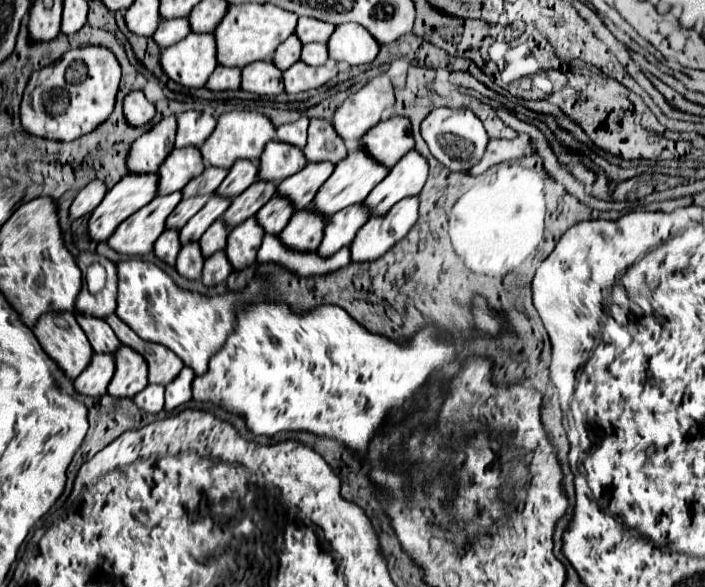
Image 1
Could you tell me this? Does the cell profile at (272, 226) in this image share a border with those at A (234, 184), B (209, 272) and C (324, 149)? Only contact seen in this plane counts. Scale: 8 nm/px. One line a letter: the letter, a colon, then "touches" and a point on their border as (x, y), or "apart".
A: apart
B: apart
C: apart

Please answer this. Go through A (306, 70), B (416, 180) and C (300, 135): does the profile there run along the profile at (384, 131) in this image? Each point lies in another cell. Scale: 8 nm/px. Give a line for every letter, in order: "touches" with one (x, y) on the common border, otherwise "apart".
A: apart
B: touches (402, 157)
C: apart

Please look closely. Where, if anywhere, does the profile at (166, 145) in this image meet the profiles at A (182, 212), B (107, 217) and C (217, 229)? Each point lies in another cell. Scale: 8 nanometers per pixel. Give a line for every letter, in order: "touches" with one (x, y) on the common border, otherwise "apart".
A: apart
B: touches (141, 172)
C: apart

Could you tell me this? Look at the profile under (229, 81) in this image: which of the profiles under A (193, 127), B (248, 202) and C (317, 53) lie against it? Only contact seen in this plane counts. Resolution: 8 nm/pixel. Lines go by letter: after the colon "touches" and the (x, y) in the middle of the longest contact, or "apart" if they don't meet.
A: apart
B: apart
C: apart

